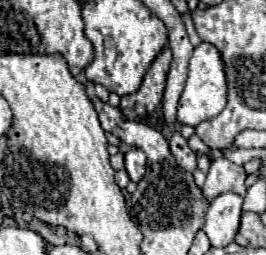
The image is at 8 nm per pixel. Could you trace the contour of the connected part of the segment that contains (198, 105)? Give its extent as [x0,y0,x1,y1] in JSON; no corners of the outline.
[177,42,227,126]

